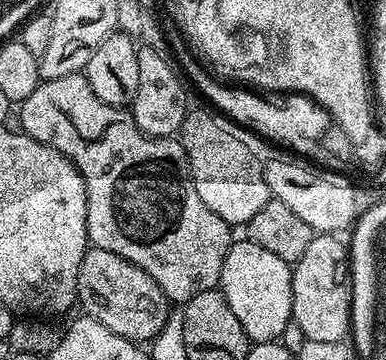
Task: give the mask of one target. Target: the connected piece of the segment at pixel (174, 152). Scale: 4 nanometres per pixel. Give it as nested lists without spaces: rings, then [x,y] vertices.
[[[78,72],[74,75],[62,75],[62,79],[41,81],[38,87],[34,87],[34,91],[30,91],[30,95],[26,100],[19,102],[18,117],[19,113],[19,128],[23,132],[27,133],[29,137],[38,139],[38,143],[46,143],[50,147],[54,147],[54,151],[66,155],[66,159],[70,159],[70,163],[74,163],[74,167],[82,175],[82,179],[86,183],[88,239],[95,248],[102,251],[114,251],[114,255],[134,263],[134,267],[142,267],[142,271],[146,271],[146,275],[150,275],[150,279],[154,279],[154,283],[158,283],[158,287],[162,287],[162,291],[168,297],[169,302],[172,303],[189,301],[194,299],[194,295],[202,295],[202,291],[210,291],[219,286],[222,263],[226,263],[226,255],[234,244],[234,236],[232,237],[234,229],[233,226],[226,224],[222,219],[218,219],[218,215],[214,215],[214,211],[210,211],[210,207],[206,207],[206,203],[202,203],[202,198],[198,196],[198,191],[194,191],[192,172],[188,169],[186,151],[176,137],[148,137],[145,135],[134,123],[132,114],[127,108],[102,103],[102,99],[98,99],[98,95],[94,95],[94,87],[90,87],[90,83],[84,78],[83,72]]]

